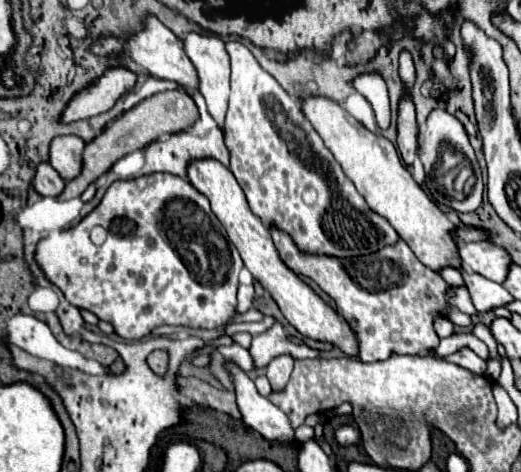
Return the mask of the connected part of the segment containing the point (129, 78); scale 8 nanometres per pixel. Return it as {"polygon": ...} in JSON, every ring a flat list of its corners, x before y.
{"polygon":[[112,68,112,72,106,72,88,92,80,92,72,104,64,110,64,122,76,122,84,118,92,118,96,114,102,114,110,110,116,100,126,94,136,84,136,74,128,72,126,68]]}

